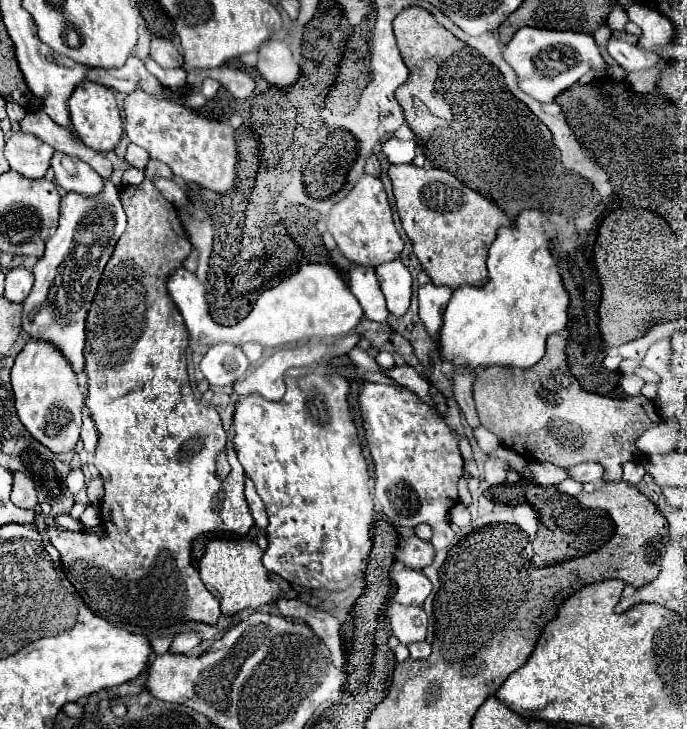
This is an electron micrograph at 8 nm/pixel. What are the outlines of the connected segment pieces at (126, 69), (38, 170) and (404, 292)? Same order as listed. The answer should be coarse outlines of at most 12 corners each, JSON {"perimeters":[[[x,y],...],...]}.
{"perimeters":[[[130,57],[114,71],[90,67],[88,79],[116,93],[154,95],[164,85],[144,63]],[[18,131],[6,141],[10,169],[40,179],[52,151],[36,135]],[[400,259],[375,269],[388,311],[410,307],[412,277]]]}

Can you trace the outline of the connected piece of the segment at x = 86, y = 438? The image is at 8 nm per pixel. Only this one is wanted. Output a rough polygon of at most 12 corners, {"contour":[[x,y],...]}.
{"contour":[[88,413],[82,415],[82,443],[92,453],[98,443],[96,425]]}

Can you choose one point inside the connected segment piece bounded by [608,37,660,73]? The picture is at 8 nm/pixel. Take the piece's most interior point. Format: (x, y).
(629, 57)

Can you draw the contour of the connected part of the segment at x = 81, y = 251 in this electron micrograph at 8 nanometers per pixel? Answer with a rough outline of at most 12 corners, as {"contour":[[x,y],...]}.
{"contour":[[70,191],[22,303],[30,339],[84,371],[86,315],[126,213]]}

